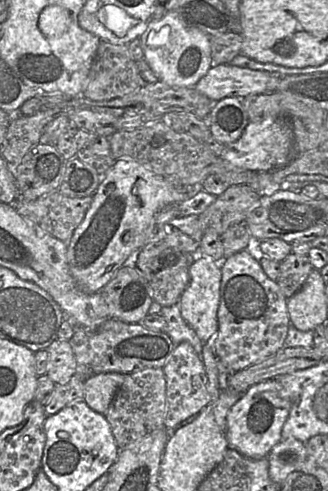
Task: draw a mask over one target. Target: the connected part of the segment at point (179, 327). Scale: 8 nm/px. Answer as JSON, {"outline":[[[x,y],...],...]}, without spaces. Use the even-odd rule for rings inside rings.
{"outline":[[[153,301],[149,307],[149,311],[151,314],[160,314],[163,316],[166,321],[165,332],[170,336],[175,346],[183,341],[189,342],[201,357],[204,343],[182,318],[179,302],[171,306],[162,307]]]}

